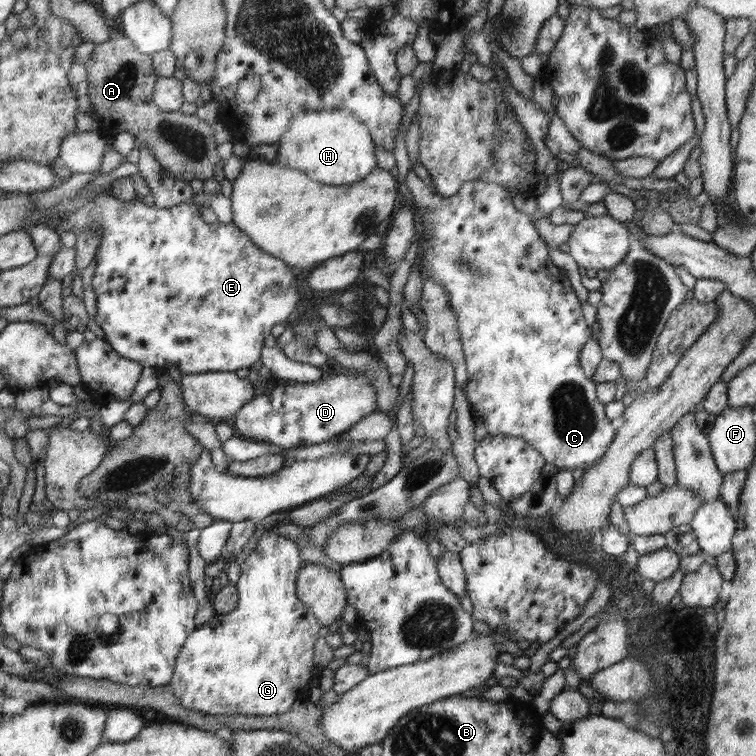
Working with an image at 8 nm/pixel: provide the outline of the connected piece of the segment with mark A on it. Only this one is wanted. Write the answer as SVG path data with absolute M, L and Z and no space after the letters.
M112 27L110 40L96 45L85 65L90 85L87 112L98 123L100 132L108 138L119 132L131 132L136 138L136 146L150 148L174 179L190 182L193 178L202 181L213 178L214 168L221 158L212 128L196 114L164 112L159 108L153 98L159 76L152 55L140 53L124 32Z

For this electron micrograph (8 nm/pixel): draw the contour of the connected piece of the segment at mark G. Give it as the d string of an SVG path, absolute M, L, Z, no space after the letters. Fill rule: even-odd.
M274 529L264 533L256 543L254 552L240 564L242 574L234 583L238 593L238 606L232 612L216 614L216 618L204 622L201 628L187 637L187 643L184 643L175 664L175 674L167 684L184 708L214 716L282 715L287 714L296 703L296 698L300 696L298 688L308 686L306 672L310 672L310 668L314 666L312 648L318 638L321 621L299 600L298 589L294 588L298 570L302 568L301 551L296 543L289 537L280 536Z

